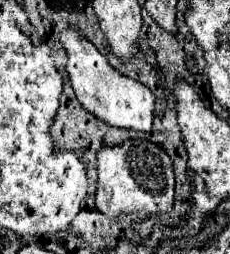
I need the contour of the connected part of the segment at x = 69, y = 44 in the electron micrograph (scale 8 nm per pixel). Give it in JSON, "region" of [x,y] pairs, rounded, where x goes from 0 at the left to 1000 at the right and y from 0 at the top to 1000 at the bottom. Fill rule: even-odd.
{"region":[[[287,106],[252,130],[252,154],[270,185],[296,201],[296,303],[313,327],[313,350],[357,406],[374,437],[400,453],[426,453],[426,469],[461,476],[470,492],[496,500],[539,500],[539,508],[591,508],[591,516],[661,516],[661,476],[670,476],[670,398],[678,382],[661,358],[617,335],[609,319],[583,319],[530,287],[513,287],[443,209],[339,122],[313,106]]]}

